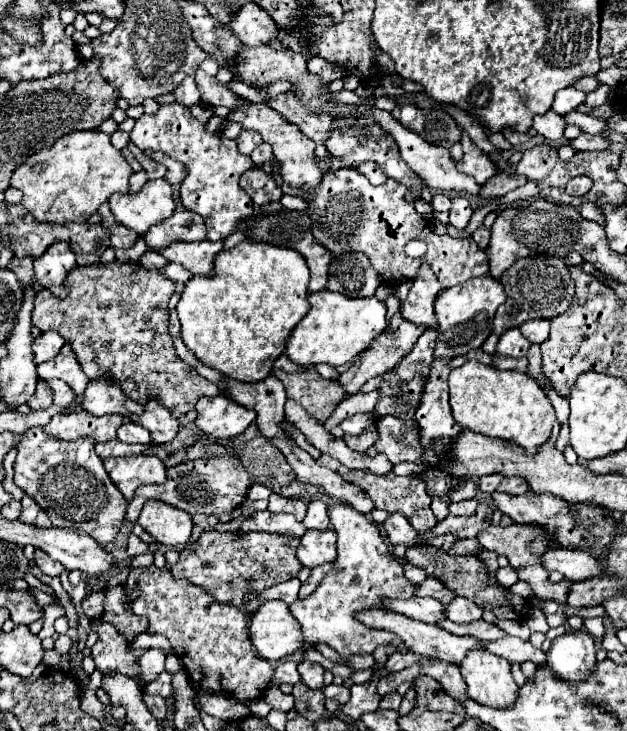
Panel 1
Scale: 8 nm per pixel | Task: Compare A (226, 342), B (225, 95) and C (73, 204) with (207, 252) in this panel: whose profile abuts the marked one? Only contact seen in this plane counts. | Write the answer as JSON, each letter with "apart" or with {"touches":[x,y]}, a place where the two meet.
{"A":{"touches":[212,267]},"B":"apart","C":"apart"}

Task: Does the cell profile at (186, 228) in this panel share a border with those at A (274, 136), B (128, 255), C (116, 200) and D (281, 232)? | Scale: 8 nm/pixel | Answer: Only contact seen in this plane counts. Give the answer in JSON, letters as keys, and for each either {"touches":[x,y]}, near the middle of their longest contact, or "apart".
{"A":"apart","B":{"touches":[146,242]},"C":{"touches":[174,206]},"D":"apart"}

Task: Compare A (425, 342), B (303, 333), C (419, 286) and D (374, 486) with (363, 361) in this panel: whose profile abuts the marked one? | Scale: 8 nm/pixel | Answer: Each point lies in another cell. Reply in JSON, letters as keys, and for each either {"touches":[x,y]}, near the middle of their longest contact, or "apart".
{"A":{"touches":[409,350]},"B":{"touches":[370,345]},"C":{"touches":[410,321]},"D":"apart"}

